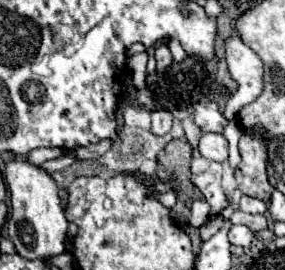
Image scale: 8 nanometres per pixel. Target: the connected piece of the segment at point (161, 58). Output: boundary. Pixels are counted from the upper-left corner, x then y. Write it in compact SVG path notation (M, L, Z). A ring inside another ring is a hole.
M160 45L160 47L156 49L156 71L158 71L158 73L166 73L166 71L170 69L170 65L172 65L172 55L170 55L170 51L168 51L166 45Z

